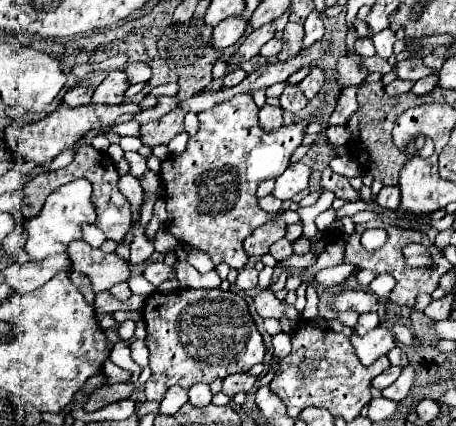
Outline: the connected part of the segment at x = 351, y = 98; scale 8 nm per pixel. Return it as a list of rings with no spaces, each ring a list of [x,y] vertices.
[[[347,87],[347,89],[341,91],[341,97],[337,101],[337,107],[335,107],[329,121],[325,124],[326,127],[347,124],[353,115],[353,111],[357,109],[355,93],[357,93],[357,87]]]

